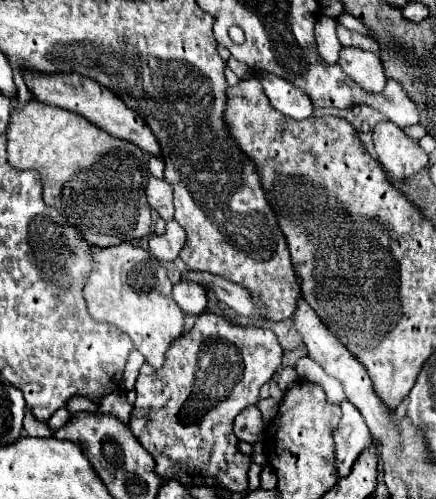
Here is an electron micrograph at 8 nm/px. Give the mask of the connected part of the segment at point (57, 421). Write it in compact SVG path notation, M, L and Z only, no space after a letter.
M61 408L59 412L55 412L55 416L51 416L51 420L47 422L47 424L51 424L51 428L53 430L59 430L65 422L69 422L71 420L71 412L67 410L67 408Z

